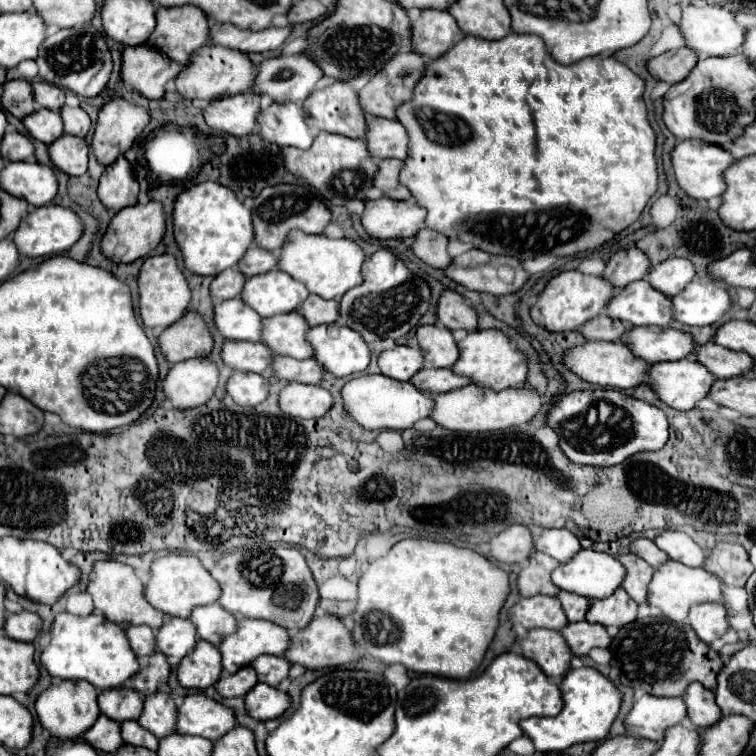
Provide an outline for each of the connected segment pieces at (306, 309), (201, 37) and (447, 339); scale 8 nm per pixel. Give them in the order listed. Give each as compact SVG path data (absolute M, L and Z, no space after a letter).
M311 294L309 300L305 300L301 314L309 322L309 326L333 324L339 318L339 302L337 300L325 300L317 294Z
M197 6L157 8L157 28L147 40L149 46L165 52L171 60L191 64L197 48L211 44L211 28L205 12Z
M419 326L415 332L425 364L433 368L451 368L459 360L459 346L445 326Z

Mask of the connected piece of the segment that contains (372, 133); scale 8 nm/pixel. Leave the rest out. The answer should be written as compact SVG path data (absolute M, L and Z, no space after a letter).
M369 118L369 136L367 148L373 152L373 158L407 158L409 136L407 130L397 120Z

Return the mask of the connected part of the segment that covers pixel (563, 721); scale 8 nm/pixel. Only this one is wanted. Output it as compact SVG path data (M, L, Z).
M569 668L559 682L563 710L557 716L533 716L519 722L525 736L529 736L537 748L537 752L561 752L573 744L603 740L609 734L609 728L621 706L621 692L613 686L609 678L605 678L595 668Z

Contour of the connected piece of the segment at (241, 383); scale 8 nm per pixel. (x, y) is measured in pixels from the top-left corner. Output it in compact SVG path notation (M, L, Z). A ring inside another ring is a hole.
M235 372L227 380L227 394L241 406L257 406L269 396L269 380L253 372Z

